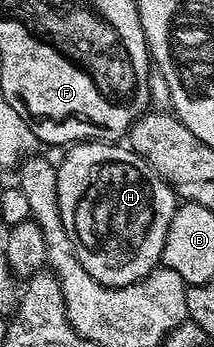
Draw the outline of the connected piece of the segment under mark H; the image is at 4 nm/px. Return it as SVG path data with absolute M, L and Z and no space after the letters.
M113 141L75 143L56 164L59 213L73 238L79 265L105 287L138 283L157 270L179 196L128 146Z

